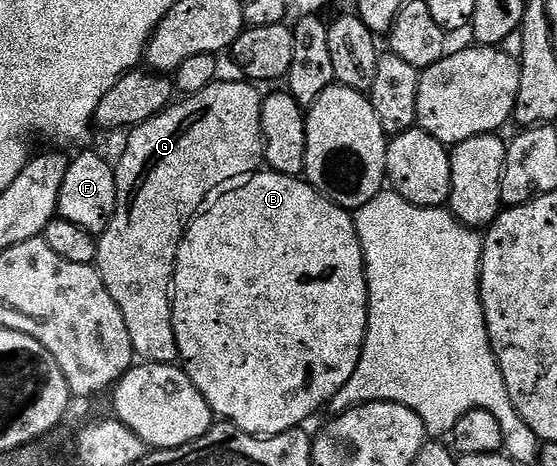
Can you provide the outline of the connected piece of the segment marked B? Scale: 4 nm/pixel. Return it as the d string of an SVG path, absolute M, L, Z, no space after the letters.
M256 171L242 183L223 192L196 215L183 232L183 242L179 244L175 256L171 298L173 331L177 335L181 367L189 375L193 387L201 391L205 403L209 403L212 414L255 437L272 437L300 428L307 423L303 421L309 420L322 405L324 408L330 403L333 395L337 395L337 391L349 383L349 375L353 375L361 359L363 340L367 334L367 271L363 267L363 248L355 230L354 216L299 177Z

